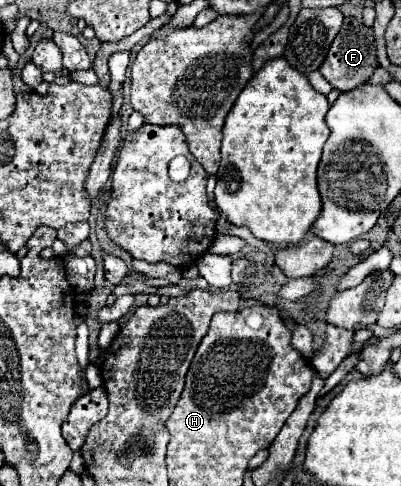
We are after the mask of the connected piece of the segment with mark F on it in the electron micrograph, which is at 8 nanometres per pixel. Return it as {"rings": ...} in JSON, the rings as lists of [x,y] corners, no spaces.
{"rings":[[[348,16],[340,28],[340,32],[336,34],[336,40],[332,42],[326,60],[320,66],[322,76],[338,90],[352,90],[360,84],[364,84],[368,80],[368,76],[372,76],[374,68],[378,66],[376,60],[376,52],[374,52],[374,34],[368,26],[360,24],[356,18]]]}

